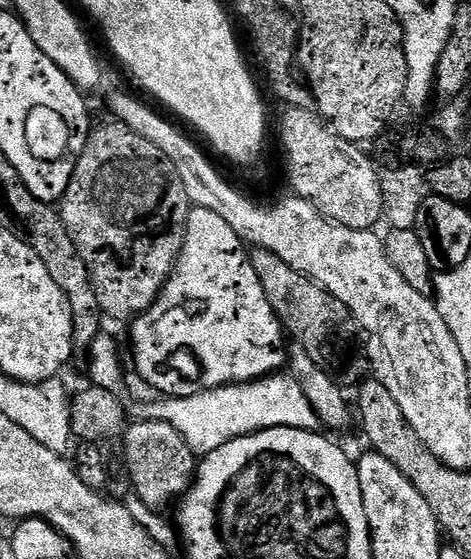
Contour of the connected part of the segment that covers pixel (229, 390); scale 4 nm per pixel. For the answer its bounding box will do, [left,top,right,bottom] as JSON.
[143,373,319,457]

